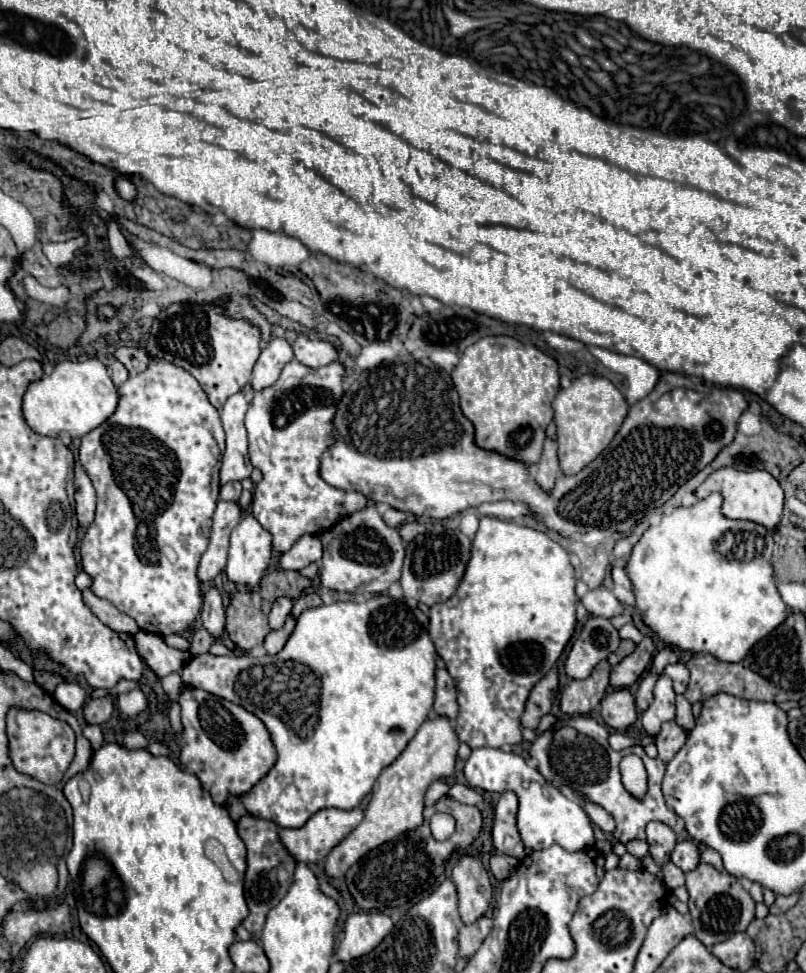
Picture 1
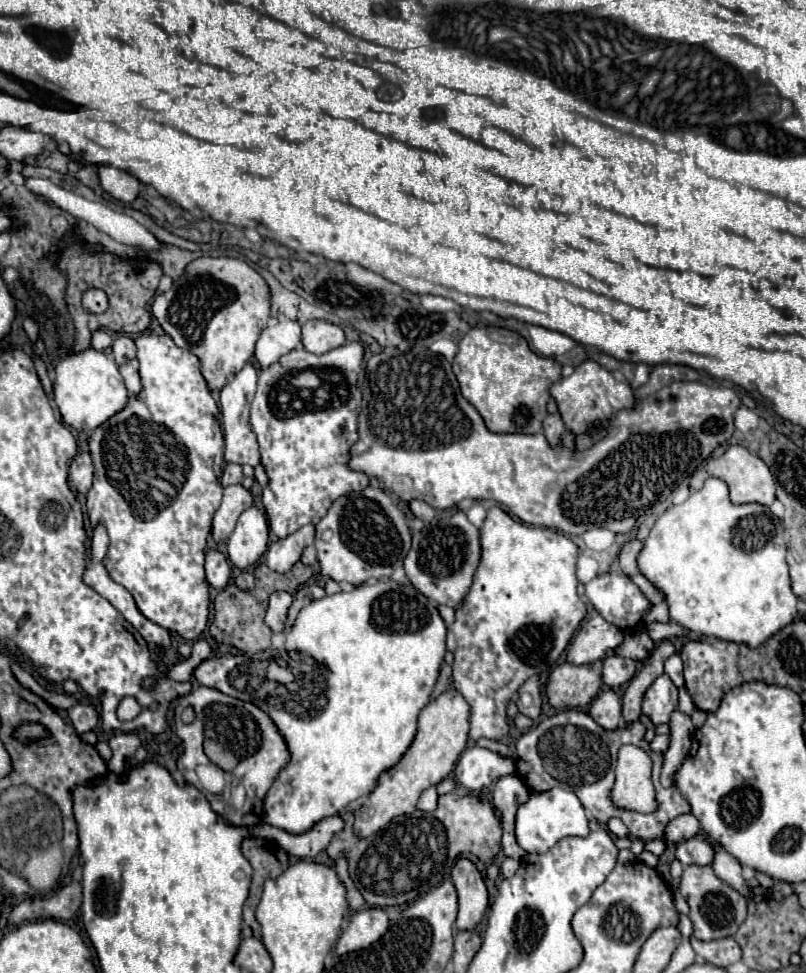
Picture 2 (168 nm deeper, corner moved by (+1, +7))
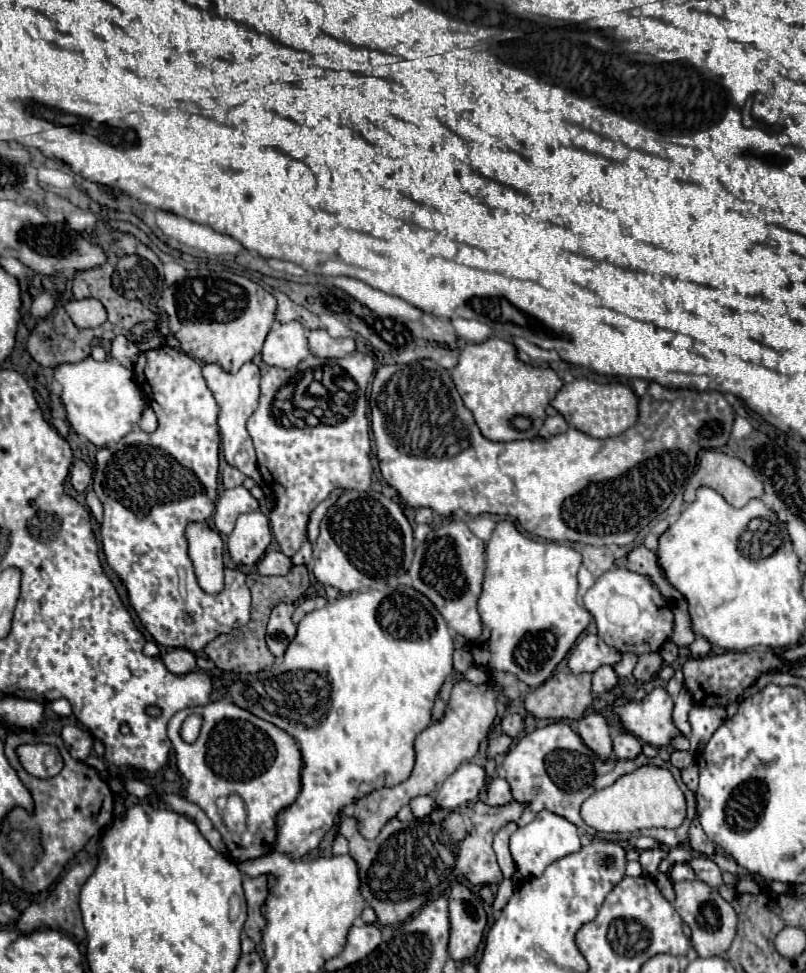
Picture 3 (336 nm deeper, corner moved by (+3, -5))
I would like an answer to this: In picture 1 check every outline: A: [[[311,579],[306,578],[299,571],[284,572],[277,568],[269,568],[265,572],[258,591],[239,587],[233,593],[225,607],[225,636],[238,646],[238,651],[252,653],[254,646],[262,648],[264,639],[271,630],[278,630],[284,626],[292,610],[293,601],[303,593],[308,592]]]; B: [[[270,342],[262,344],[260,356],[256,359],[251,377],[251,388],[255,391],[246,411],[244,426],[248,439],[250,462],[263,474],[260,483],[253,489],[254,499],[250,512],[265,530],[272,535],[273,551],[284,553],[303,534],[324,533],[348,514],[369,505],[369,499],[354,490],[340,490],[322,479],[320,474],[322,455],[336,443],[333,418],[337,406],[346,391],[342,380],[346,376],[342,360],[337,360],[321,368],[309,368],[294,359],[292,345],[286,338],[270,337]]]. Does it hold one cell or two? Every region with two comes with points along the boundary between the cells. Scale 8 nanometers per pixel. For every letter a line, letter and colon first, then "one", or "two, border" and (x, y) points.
A: two, border (293, 600), (287, 596), (280, 596), (271, 605), (268, 614), (268, 625), (271, 629)
B: two, border (293, 359), (281, 368), (278, 377), (273, 383), (255, 391)

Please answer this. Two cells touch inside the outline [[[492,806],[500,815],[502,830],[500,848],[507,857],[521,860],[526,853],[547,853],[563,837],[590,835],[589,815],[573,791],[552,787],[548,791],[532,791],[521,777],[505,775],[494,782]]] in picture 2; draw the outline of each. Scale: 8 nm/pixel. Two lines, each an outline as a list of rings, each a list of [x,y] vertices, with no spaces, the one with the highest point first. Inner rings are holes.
[[[505,775],[494,782],[490,792],[493,791],[493,799],[490,797],[492,806],[500,815],[499,826],[502,830],[500,848],[507,857],[521,860],[526,854],[520,847],[515,835],[515,814],[519,804],[528,798],[528,786],[523,783],[521,777]]]
[[[552,787],[548,791],[532,791],[528,788],[528,798],[519,804],[515,814],[515,835],[520,847],[526,853],[547,853],[563,837],[590,835],[589,815],[573,791],[562,787]]]

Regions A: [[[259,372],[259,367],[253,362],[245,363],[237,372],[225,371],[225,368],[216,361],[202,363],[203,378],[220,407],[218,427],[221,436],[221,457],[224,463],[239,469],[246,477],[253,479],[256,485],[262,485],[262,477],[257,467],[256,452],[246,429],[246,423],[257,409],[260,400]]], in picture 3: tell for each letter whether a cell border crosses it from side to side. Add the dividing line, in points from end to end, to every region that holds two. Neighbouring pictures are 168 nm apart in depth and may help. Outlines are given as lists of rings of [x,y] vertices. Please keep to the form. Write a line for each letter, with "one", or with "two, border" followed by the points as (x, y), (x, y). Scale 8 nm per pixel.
A: one

